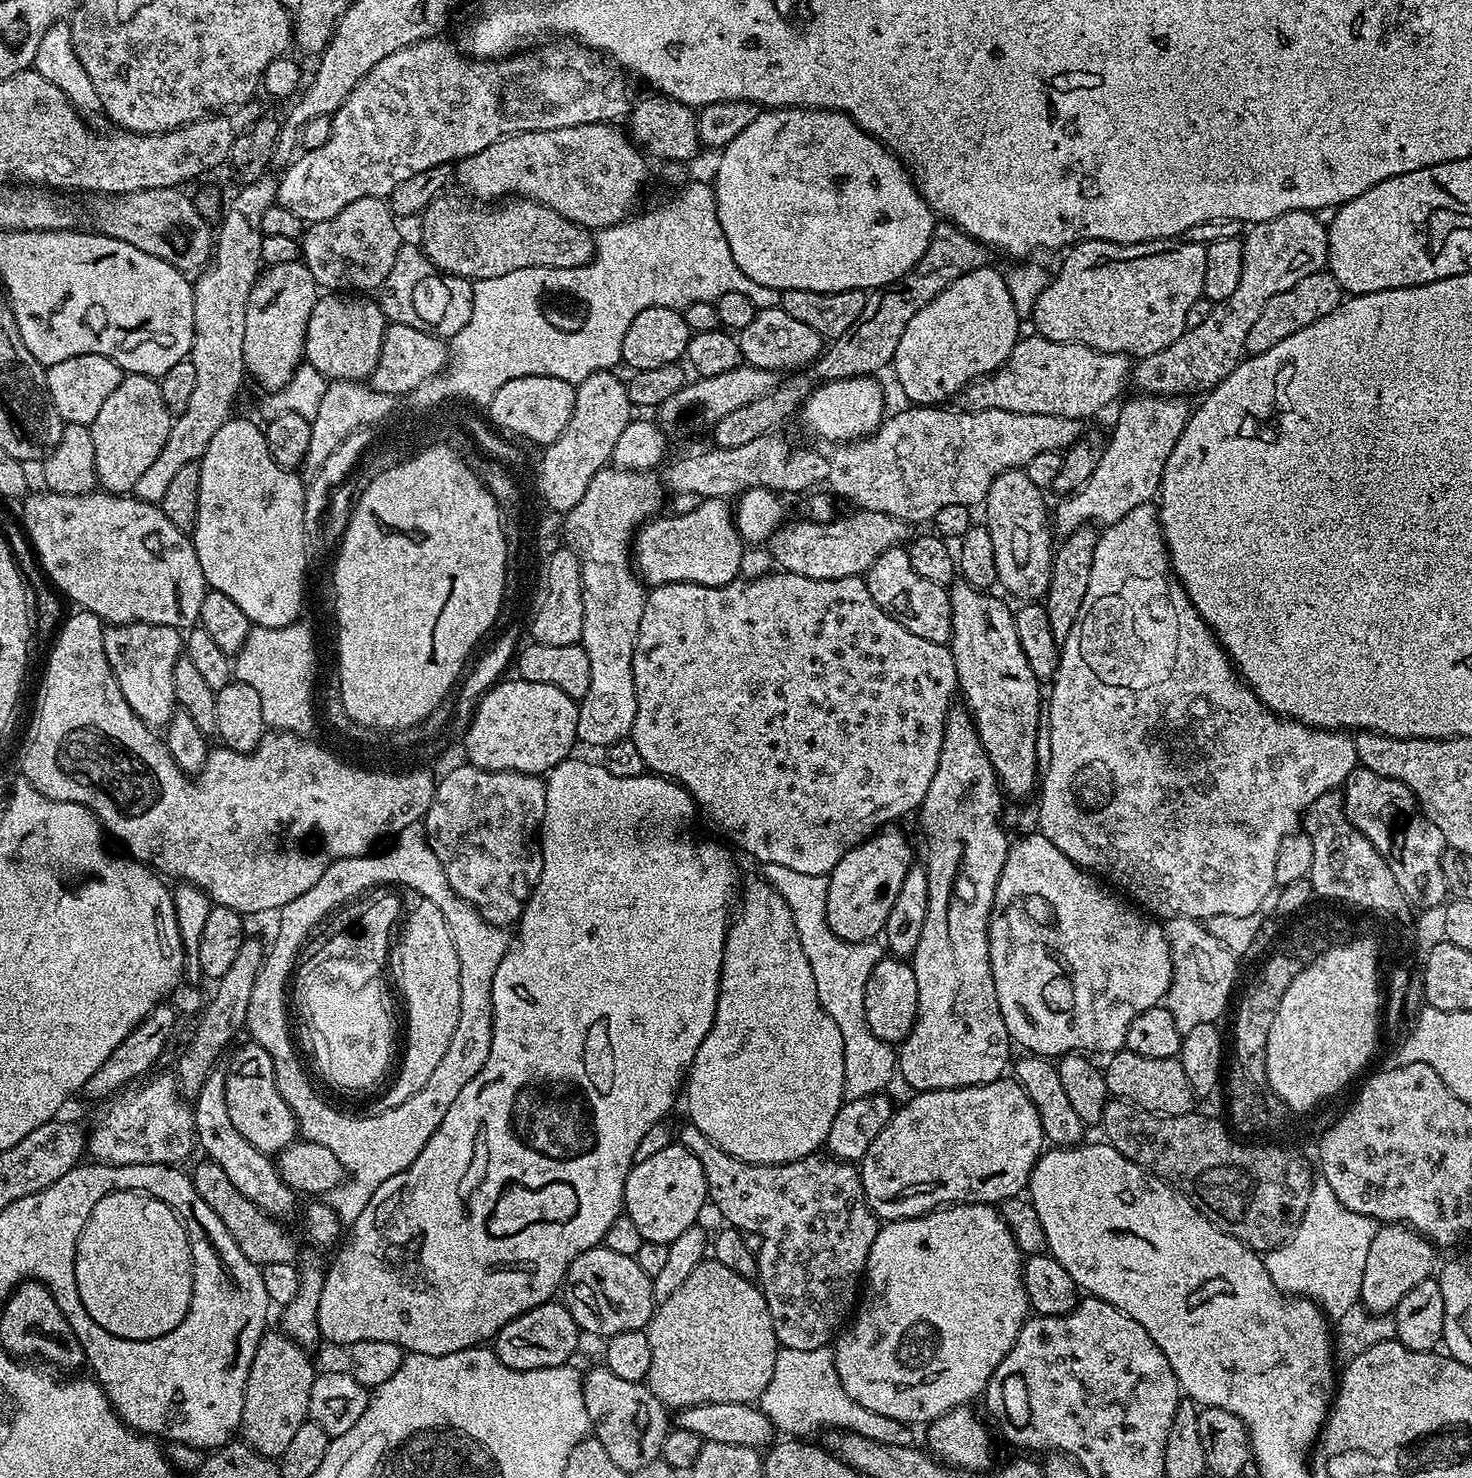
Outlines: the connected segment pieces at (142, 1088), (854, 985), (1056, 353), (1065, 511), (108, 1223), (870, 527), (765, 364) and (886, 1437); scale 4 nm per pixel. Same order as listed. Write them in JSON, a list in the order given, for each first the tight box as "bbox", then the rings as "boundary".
[{"bbox":[86,1074,195,1166],"boundary":[[[162,1074],[140,1085],[129,1086],[105,1099],[99,1105],[96,1117],[92,1120],[92,1129],[86,1132],[86,1152],[95,1163],[114,1166],[134,1166],[135,1164],[171,1164],[177,1165],[195,1149],[195,1128],[191,1105],[181,1096],[177,1080],[173,1075]]]},{"bbox":[763,865,898,1099],"boundary":[[[763,865],[763,879],[790,906],[790,914],[794,918],[794,930],[798,930],[798,942],[802,942],[802,954],[806,954],[806,962],[810,962],[810,970],[814,974],[814,986],[818,986],[818,1002],[820,1008],[834,1018],[838,1031],[842,1033],[844,1047],[844,1099],[866,1098],[885,1091],[884,1087],[891,1082],[892,1076],[898,1072],[898,1052],[893,1045],[883,1044],[874,1034],[870,1034],[870,1026],[864,1017],[866,1010],[866,978],[870,978],[870,970],[882,958],[882,948],[879,943],[871,940],[862,942],[846,942],[840,940],[830,930],[826,922],[826,894],[828,893],[828,876],[818,874],[801,874],[798,870],[790,870],[787,866]]]},{"bbox":[962,334,1134,422],"boundary":[[[1039,334],[1031,335],[1025,335],[1016,341],[1014,350],[1001,368],[965,386],[962,393],[963,411],[1010,410],[1014,414],[1050,414],[1084,422],[1087,421],[1087,416],[1096,416],[1107,404],[1115,405],[1121,399],[1120,391],[1123,390],[1127,380],[1129,383],[1134,372],[1134,364],[1129,357],[1099,352],[1088,348],[1085,344],[1063,344],[1047,340]]]},{"bbox":[1054,394,1190,534],"boundary":[[[1136,394],[1133,400],[1126,400],[1119,405],[1121,408],[1116,416],[1116,425],[1112,428],[1112,441],[1110,439],[1107,441],[1098,467],[1094,470],[1094,474],[1090,474],[1090,482],[1086,482],[1086,486],[1082,486],[1077,492],[1065,495],[1061,499],[1064,501],[1054,508],[1054,528],[1057,533],[1067,534],[1085,526],[1113,524],[1118,522],[1118,518],[1126,518],[1126,514],[1130,514],[1134,506],[1149,503],[1159,493],[1164,467],[1186,426],[1190,415],[1190,404],[1188,408],[1184,396]]]},{"bbox":[74,1190,192,1340],"boundary":[[[125,1190],[111,1192],[90,1210],[86,1226],[76,1243],[74,1274],[78,1282],[78,1298],[86,1306],[90,1318],[102,1326],[111,1336],[127,1340],[153,1340],[162,1334],[170,1334],[186,1318],[192,1301],[192,1251],[182,1222],[166,1206],[143,1192]]]},{"bbox":[770,510,910,580],"boundary":[[[863,510],[855,514],[857,516],[848,516],[845,520],[836,518],[829,523],[816,523],[815,520],[803,518],[793,524],[781,524],[772,533],[770,541],[772,556],[780,563],[777,565],[783,571],[802,574],[802,578],[815,580],[864,576],[869,566],[879,556],[886,554],[886,550],[903,545],[909,539],[910,524],[907,520]]]},{"bbox":[738,307,826,374],"boundary":[[[782,307],[762,308],[757,311],[754,322],[746,326],[738,333],[740,341],[740,359],[749,368],[761,368],[774,373],[782,374],[786,368],[788,370],[798,370],[800,366],[809,364],[825,351],[826,341],[818,334],[818,330],[813,330],[811,326],[805,326],[798,322],[791,314],[786,314]]]},{"bbox":[758,1347,913,1446],"boundary":[[[831,1347],[818,1350],[780,1348],[774,1358],[774,1374],[770,1386],[760,1396],[758,1407],[770,1418],[773,1429],[788,1438],[808,1438],[819,1428],[857,1432],[883,1444],[906,1446],[912,1444],[913,1429],[907,1424],[882,1418],[866,1406],[858,1406],[842,1386],[836,1369],[836,1354]]]}]

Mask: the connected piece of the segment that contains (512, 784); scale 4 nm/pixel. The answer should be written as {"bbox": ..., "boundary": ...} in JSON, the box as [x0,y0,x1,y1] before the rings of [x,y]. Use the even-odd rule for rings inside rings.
{"bbox":[423,762,546,926],"boundary":[[[461,762],[439,777],[430,810],[423,818],[424,838],[442,866],[450,886],[480,912],[483,920],[497,926],[515,925],[544,869],[538,833],[546,810],[546,786],[540,776],[525,772],[482,770]]]}

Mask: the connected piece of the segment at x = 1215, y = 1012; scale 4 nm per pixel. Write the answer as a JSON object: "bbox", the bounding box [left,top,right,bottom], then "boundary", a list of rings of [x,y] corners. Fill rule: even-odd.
{"bbox":[1163,916,1238,1034],"boundary":[[[1170,916],[1163,921],[1164,937],[1172,955],[1172,981],[1168,987],[1166,1006],[1174,1014],[1181,1034],[1194,1026],[1216,1024],[1228,1008],[1232,987],[1236,984],[1238,958],[1201,921],[1185,916]]]}

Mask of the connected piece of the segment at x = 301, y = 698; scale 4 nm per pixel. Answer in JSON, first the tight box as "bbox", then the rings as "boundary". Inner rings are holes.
{"bbox":[234,625,312,732],"boundary":[[[292,625],[282,628],[253,627],[246,638],[244,647],[234,656],[234,676],[246,686],[254,686],[258,690],[258,698],[262,698],[262,718],[269,729],[278,732],[292,732],[295,729],[308,728],[308,682],[312,670],[312,644],[309,643],[308,632]]]}

